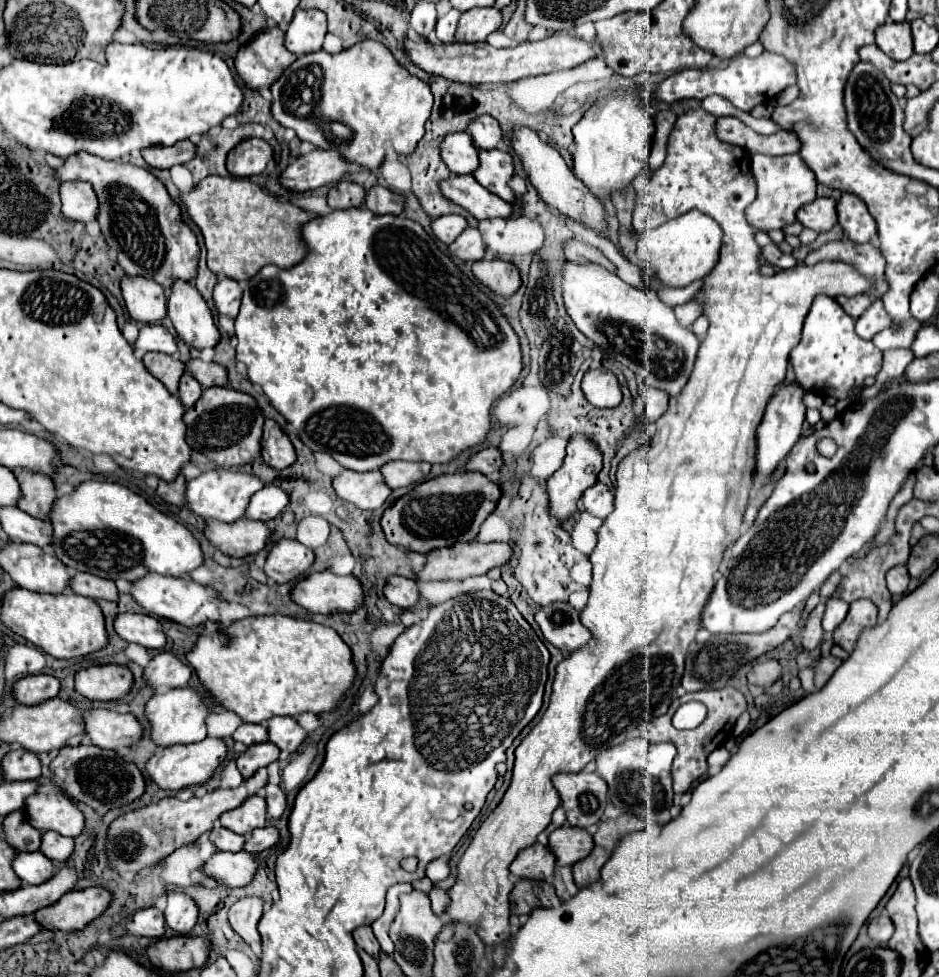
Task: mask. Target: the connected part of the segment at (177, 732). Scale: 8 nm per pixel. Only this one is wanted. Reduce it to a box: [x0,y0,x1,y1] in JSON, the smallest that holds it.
[146,688,210,748]

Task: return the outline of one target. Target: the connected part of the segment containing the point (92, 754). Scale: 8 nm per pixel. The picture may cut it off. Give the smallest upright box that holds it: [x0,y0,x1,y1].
[50,744,146,814]

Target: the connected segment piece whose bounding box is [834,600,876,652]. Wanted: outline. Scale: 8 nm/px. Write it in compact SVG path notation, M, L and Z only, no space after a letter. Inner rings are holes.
M856 600L850 604L848 616L834 630L834 642L842 646L846 652L852 652L858 636L864 628L876 626L876 606L870 600Z

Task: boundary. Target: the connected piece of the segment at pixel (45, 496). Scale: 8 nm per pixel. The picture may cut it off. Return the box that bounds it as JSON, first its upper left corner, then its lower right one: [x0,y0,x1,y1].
[14,470,58,520]

